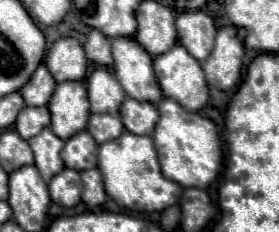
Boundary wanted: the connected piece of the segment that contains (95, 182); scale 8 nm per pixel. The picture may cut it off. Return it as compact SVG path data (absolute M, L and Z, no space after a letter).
M85 169L81 171L81 183L83 183L83 201L89 207L97 207L103 205L107 195L105 195L105 185L103 185L103 175L99 173L99 169Z

